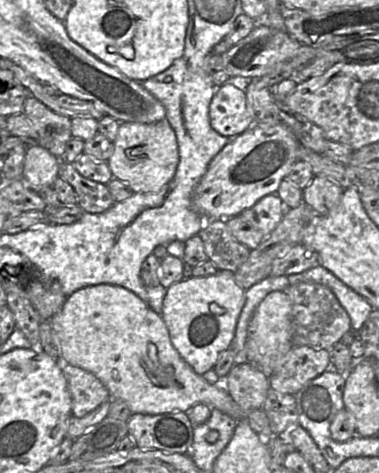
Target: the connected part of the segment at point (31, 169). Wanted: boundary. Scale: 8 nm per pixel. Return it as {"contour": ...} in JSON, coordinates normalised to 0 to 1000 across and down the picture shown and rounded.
{"contour":[[[71,309],[58,381],[92,406],[140,393],[153,370],[156,334],[106,309]]]}

